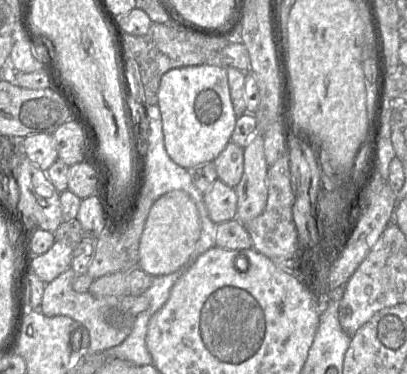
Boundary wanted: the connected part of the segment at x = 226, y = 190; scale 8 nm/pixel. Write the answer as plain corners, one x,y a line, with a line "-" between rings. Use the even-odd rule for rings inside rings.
216,179
203,193
208,216
215,224
236,218
237,195
234,188

